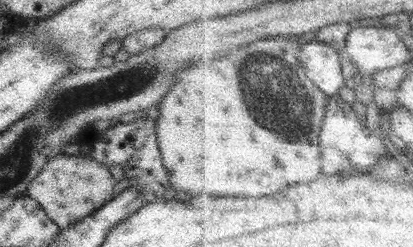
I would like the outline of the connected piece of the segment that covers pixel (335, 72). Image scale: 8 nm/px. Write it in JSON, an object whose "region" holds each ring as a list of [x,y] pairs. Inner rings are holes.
{"region":[[[319,39],[302,45],[301,60],[308,75],[330,96],[337,96],[348,83],[337,47]]]}

